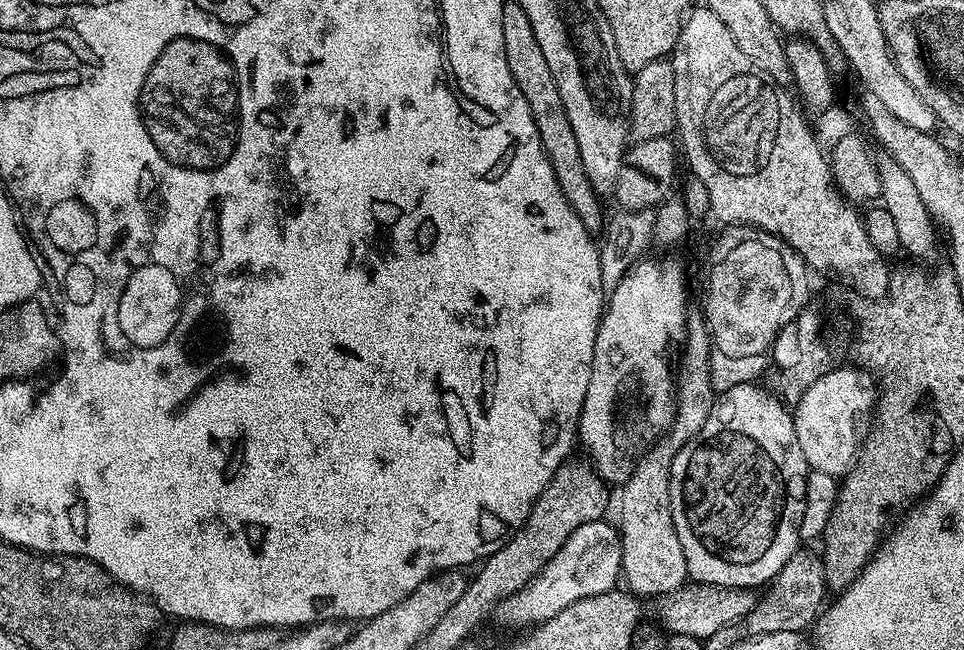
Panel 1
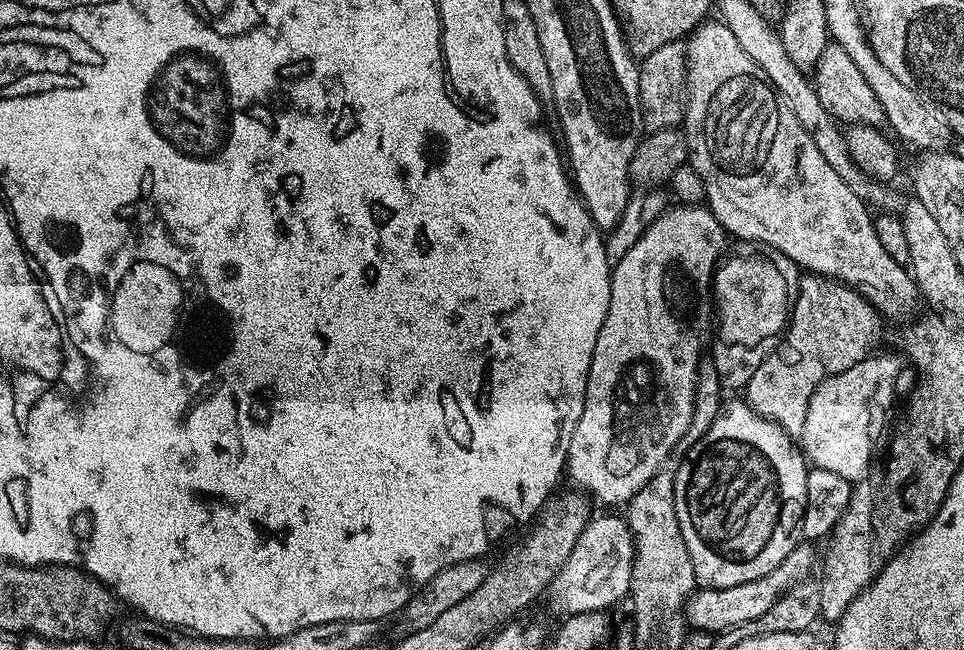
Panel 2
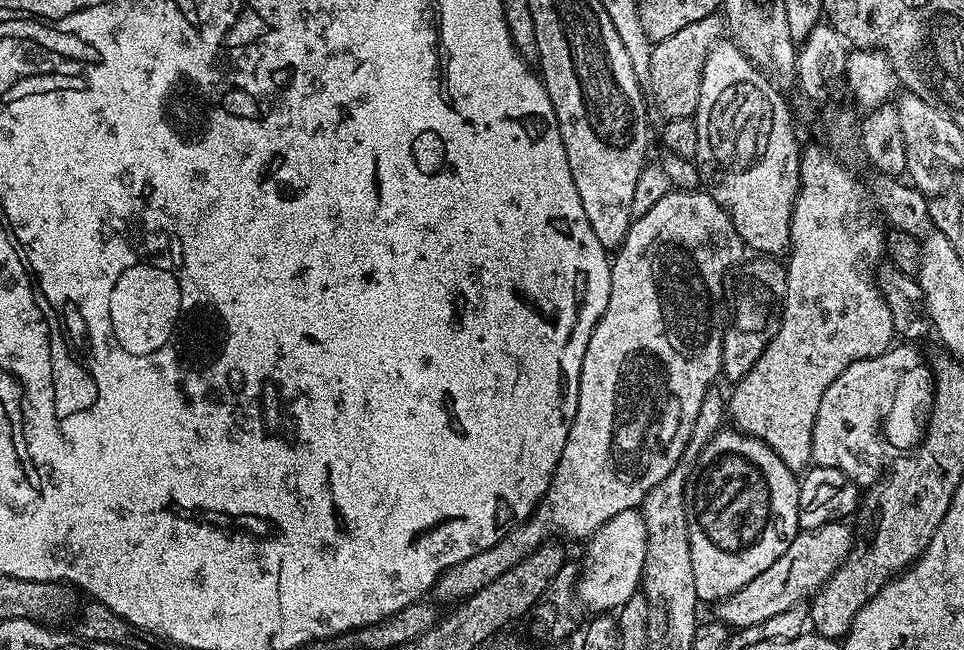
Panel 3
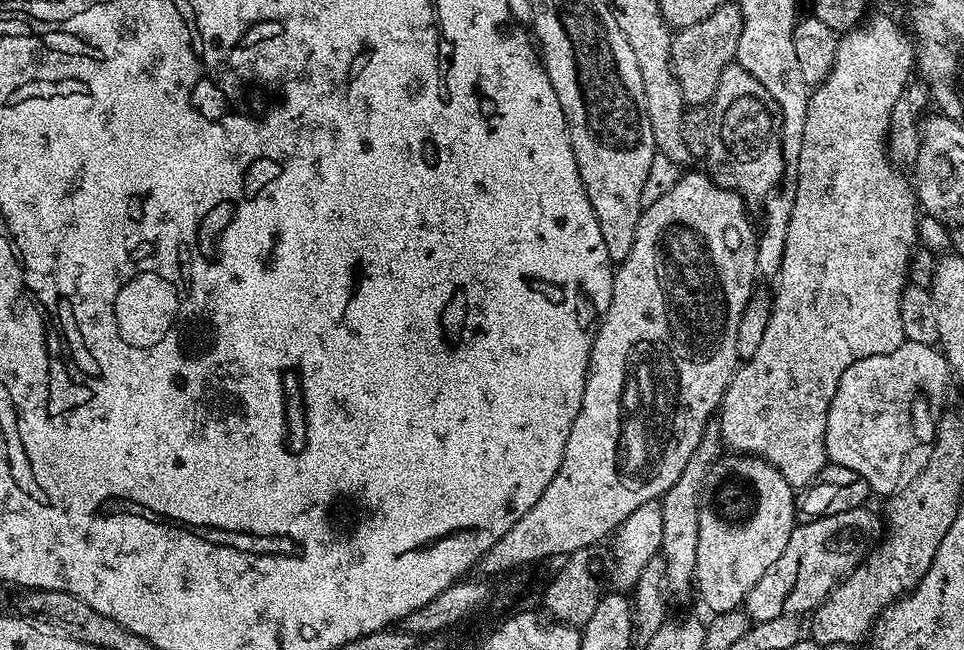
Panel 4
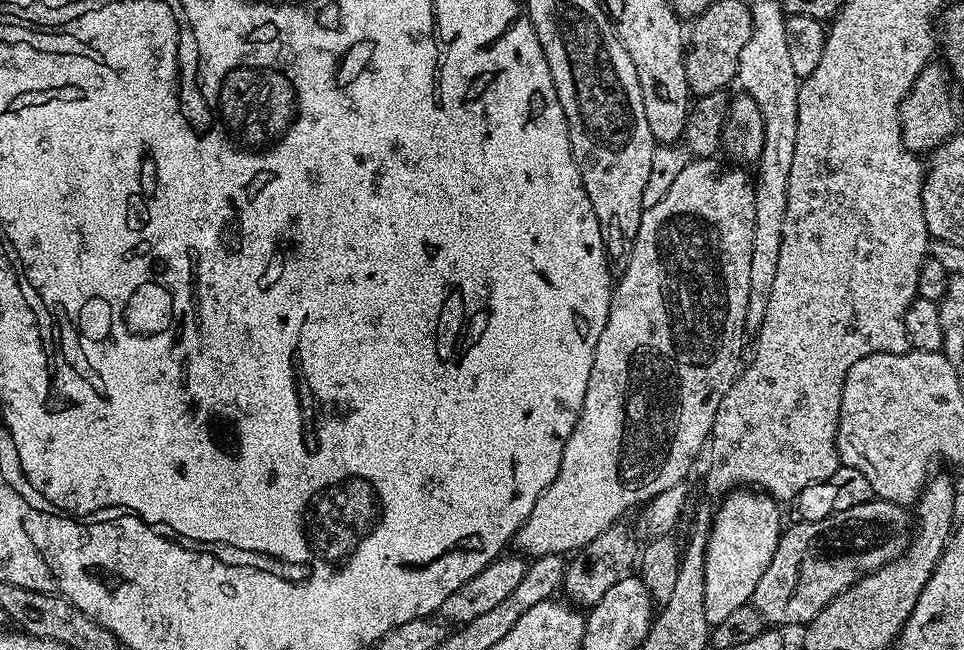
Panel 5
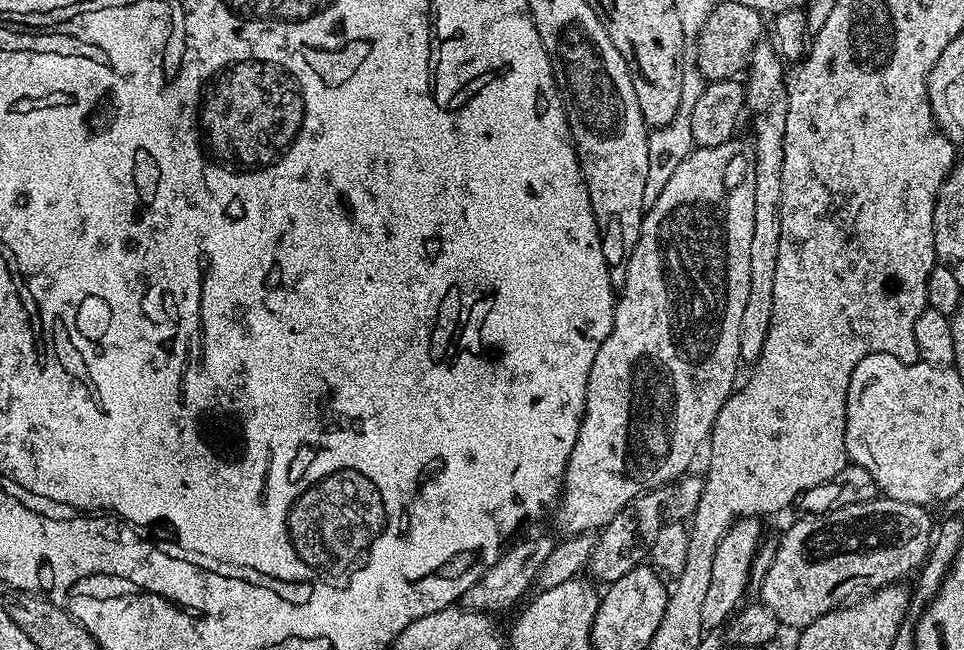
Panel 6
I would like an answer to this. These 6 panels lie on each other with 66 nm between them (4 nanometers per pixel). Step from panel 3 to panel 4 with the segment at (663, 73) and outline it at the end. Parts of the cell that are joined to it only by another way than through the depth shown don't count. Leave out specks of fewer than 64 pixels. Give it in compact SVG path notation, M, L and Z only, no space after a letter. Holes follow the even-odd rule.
M726 2L718 6L718 10L710 14L710 18L702 18L702 22L694 22L694 26L681 28L673 35L670 50L672 73L678 82L685 105L704 106L711 101L720 75L735 61L738 34L741 32L740 8L734 2Z

